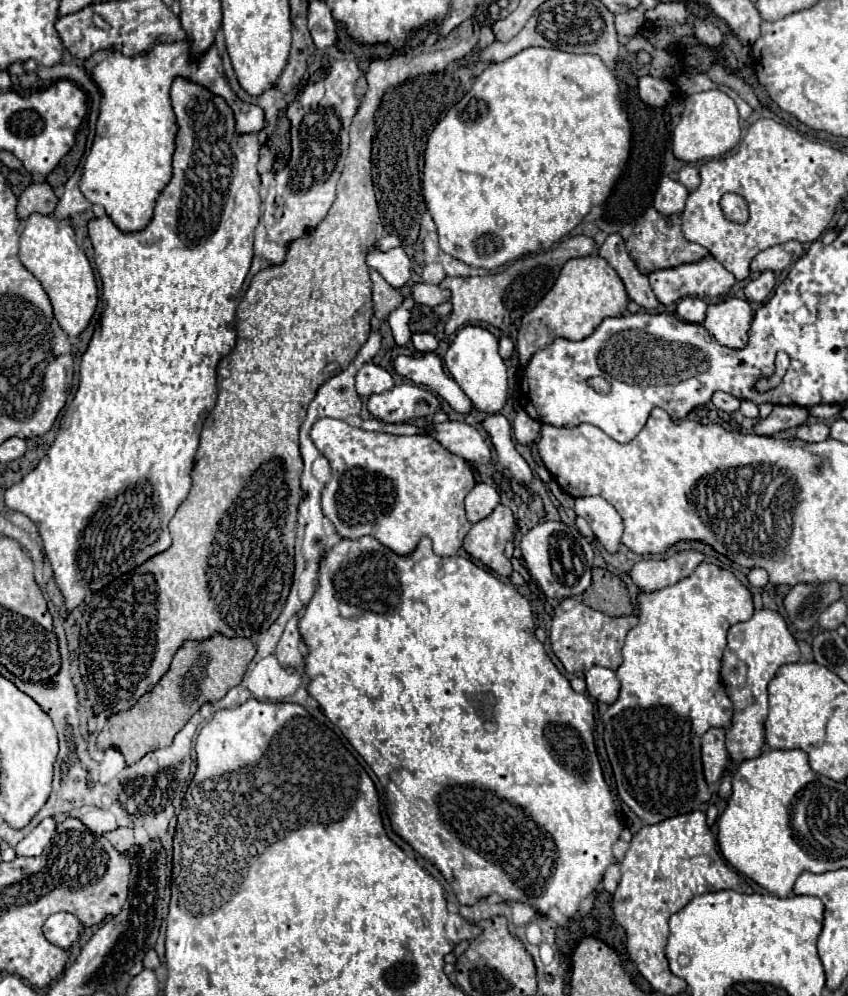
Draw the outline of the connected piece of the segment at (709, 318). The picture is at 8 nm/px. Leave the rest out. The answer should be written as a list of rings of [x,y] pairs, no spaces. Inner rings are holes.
[[[730,297],[722,303],[708,305],[704,327],[714,335],[720,345],[744,347],[748,341],[748,327],[752,321],[752,309],[746,299]]]

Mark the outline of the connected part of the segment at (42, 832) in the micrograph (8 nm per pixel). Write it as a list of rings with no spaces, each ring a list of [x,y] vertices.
[[[44,819],[36,829],[32,829],[16,847],[16,855],[18,857],[38,857],[44,847],[48,845],[52,833],[56,829],[56,821],[54,819]]]

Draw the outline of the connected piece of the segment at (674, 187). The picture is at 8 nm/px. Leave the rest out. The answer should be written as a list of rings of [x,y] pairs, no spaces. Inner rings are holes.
[[[662,177],[658,191],[654,195],[654,209],[662,215],[682,213],[686,199],[688,199],[688,191],[682,183],[672,181],[670,177]]]

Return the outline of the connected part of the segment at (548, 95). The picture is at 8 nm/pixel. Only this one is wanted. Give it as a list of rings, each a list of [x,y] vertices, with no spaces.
[[[528,47],[518,55],[502,61],[490,63],[474,81],[474,87],[448,111],[448,115],[434,127],[432,135],[426,143],[424,153],[424,175],[422,175],[422,191],[426,207],[438,227],[440,249],[454,259],[460,259],[466,265],[496,269],[508,263],[542,249],[550,249],[556,241],[568,235],[582,219],[590,213],[594,205],[602,205],[611,195],[628,163],[631,151],[631,126],[626,112],[622,108],[619,97],[619,86],[616,77],[596,55],[574,55],[558,49],[542,49]]]

